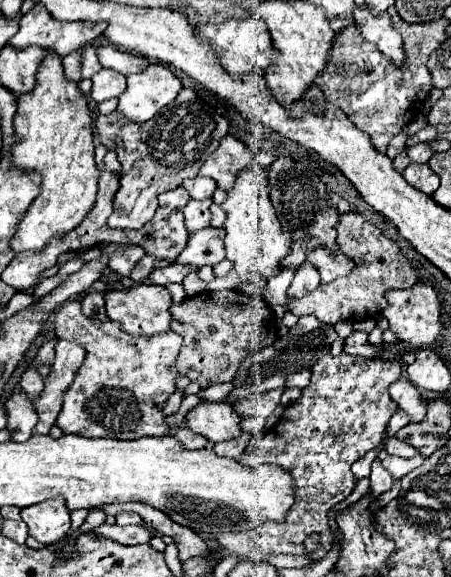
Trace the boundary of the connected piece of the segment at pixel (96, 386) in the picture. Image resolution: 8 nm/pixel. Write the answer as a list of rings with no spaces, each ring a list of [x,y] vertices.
[[[68,301],[64,303],[58,313],[56,313],[56,333],[64,335],[64,339],[80,343],[86,351],[84,357],[84,365],[80,365],[80,369],[76,371],[76,377],[70,385],[70,389],[66,391],[64,397],[64,405],[58,417],[58,427],[64,433],[74,433],[74,435],[82,435],[82,437],[90,437],[90,439],[98,439],[98,437],[106,437],[106,439],[138,439],[138,437],[162,437],[168,433],[168,425],[164,421],[164,415],[160,411],[160,407],[164,407],[166,399],[176,391],[174,379],[178,377],[176,371],[176,357],[178,357],[178,349],[182,345],[182,337],[174,331],[166,331],[166,333],[156,333],[154,337],[134,337],[128,335],[126,331],[120,329],[118,323],[102,323],[102,321],[94,321],[84,317],[80,303],[78,301]]]

